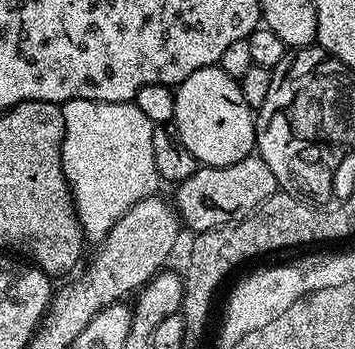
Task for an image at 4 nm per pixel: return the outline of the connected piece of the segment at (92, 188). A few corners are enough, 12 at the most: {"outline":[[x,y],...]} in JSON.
{"outline":[[70,99],[63,172],[88,240],[161,187],[134,102]]}

